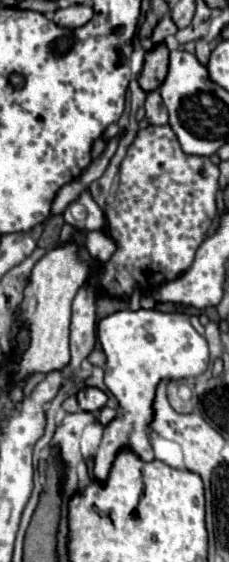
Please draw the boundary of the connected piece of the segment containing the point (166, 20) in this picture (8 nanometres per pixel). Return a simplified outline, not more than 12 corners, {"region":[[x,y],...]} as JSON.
{"region":[[164,16],[154,28],[152,44],[158,46],[166,36],[176,34],[176,24]]}

